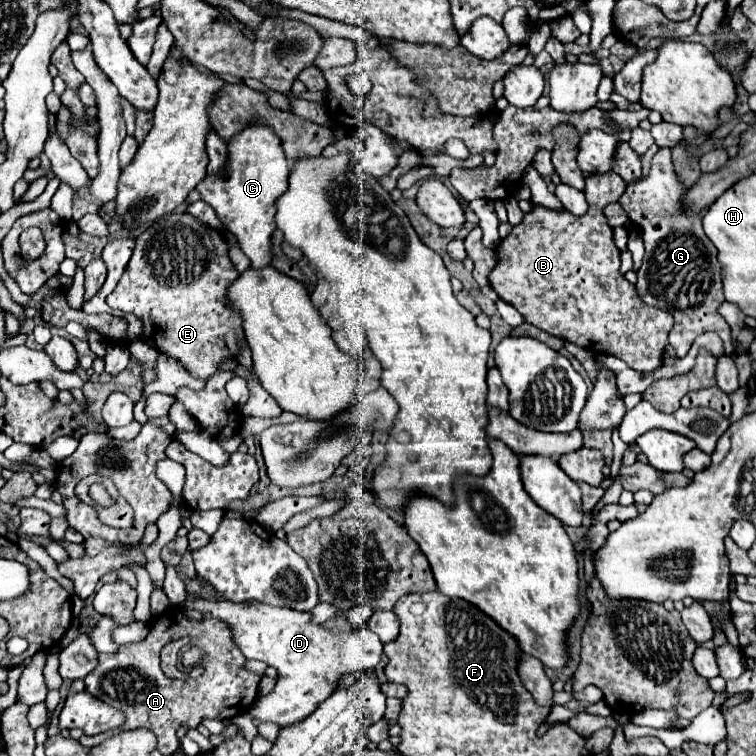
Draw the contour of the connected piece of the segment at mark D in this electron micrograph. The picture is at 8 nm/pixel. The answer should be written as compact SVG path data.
M198 599L198 601L186 601L184 611L192 619L204 619L204 617L214 617L220 621L226 621L234 633L234 641L240 647L240 651L248 659L258 659L258 661L270 661L276 671L286 671L286 677L278 677L278 683L268 695L260 695L254 705L248 709L248 715L254 721L260 723L276 723L278 727L290 727L300 721L304 721L308 715L314 713L314 709L328 699L334 689L336 681L344 673L352 671L366 671L374 669L382 661L382 643L380 639L370 631L370 629L354 629L354 633L330 633L322 629L322 625L312 625L310 615L286 607L272 607L264 603L252 603L252 605L240 605L240 603L230 603L230 601L214 601L214 599Z

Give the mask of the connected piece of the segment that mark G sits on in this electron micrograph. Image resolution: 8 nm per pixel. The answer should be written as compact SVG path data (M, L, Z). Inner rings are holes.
M658 149L658 153L650 161L650 175L644 177L644 179L638 179L634 183L628 183L626 191L618 199L618 203L628 213L630 223L634 227L640 227L642 239L644 239L644 245L646 245L644 263L638 269L636 291L646 305L654 305L658 309L664 309L674 317L674 327L668 333L668 341L674 347L676 355L686 355L690 351L694 339L698 335L702 335L704 331L716 331L724 341L724 355L732 357L736 347L734 347L734 341L732 341L732 335L730 335L730 325L718 313L718 307L724 301L724 293L722 293L722 279L720 279L720 263L716 259L716 247L704 235L700 217L684 217L682 215L680 197L682 197L684 191L686 191L686 187L680 185L676 173L674 173L672 159L670 159L670 149Z

